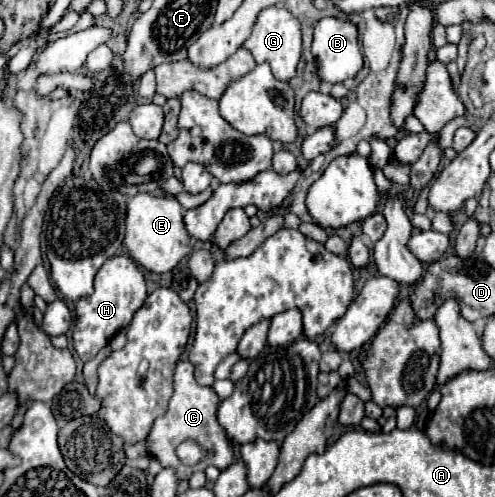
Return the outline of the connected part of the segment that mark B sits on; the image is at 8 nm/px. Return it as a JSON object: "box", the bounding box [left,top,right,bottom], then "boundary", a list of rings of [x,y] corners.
{"box":[312,18,362,84],"boundary":[[[322,18],[314,26],[312,56],[318,64],[318,78],[330,84],[354,78],[362,70],[362,52],[358,46],[358,28],[352,22],[338,18]]]}

